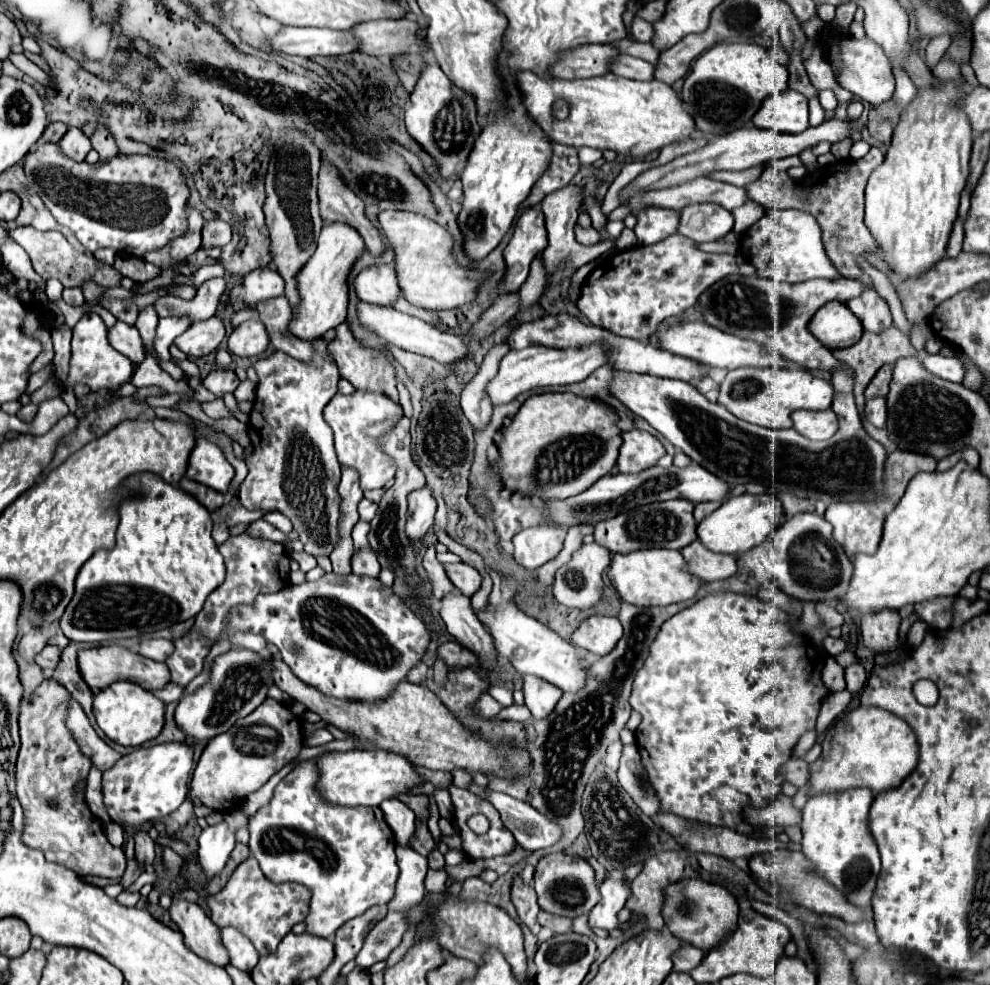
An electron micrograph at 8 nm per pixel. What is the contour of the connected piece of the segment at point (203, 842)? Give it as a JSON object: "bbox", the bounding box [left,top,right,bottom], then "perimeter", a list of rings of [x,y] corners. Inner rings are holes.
{"bbox":[199,811,247,881],"perimeter":[[[239,811],[225,813],[225,819],[219,825],[203,829],[199,835],[199,865],[203,867],[203,873],[207,881],[217,877],[223,867],[229,861],[229,855],[235,847],[235,829],[245,827],[247,817]]]}

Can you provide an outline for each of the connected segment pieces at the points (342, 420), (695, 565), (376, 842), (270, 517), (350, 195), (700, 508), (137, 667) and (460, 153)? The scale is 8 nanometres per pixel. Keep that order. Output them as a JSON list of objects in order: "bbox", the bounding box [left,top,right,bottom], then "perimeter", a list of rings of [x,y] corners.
[{"bbox":[323,391,401,491],"perimeter":[[[355,391],[353,395],[335,395],[327,407],[323,409],[323,419],[335,433],[335,449],[339,455],[339,463],[355,467],[361,475],[361,489],[373,491],[385,487],[389,479],[395,475],[393,461],[383,455],[377,447],[377,437],[393,427],[401,417],[401,407],[381,393],[363,393]]]},{"bbox":[681,541,737,581],"perimeter":[[[693,541],[691,545],[681,549],[687,571],[695,573],[703,581],[721,581],[737,573],[737,557],[709,551],[703,543]]]},{"bbox":[249,761,399,939],"perimeter":[[[315,761],[299,763],[289,775],[285,775],[275,787],[269,805],[261,807],[249,817],[249,849],[257,859],[263,875],[273,883],[301,883],[311,891],[309,915],[305,917],[305,933],[323,939],[333,939],[335,931],[349,919],[365,913],[373,905],[385,905],[395,897],[399,867],[395,859],[395,839],[389,825],[383,819],[379,807],[339,807],[319,801],[313,791],[317,781]]]},{"bbox":[263,511,293,535],"perimeter":[[[271,511],[271,513],[265,513],[265,515],[263,515],[263,519],[265,519],[267,523],[271,523],[273,527],[277,527],[279,531],[283,531],[285,535],[289,535],[289,533],[293,531],[293,527],[291,527],[291,523],[289,523],[289,519],[287,519],[285,515],[281,515],[281,513],[277,513],[277,511]]]},{"bbox":[319,163,383,255],"perimeter":[[[321,163],[319,171],[319,207],[325,221],[343,221],[357,229],[373,255],[379,255],[383,251],[381,233],[365,217],[363,201],[341,183],[339,171],[325,163]]]},{"bbox":[695,501,721,523],"perimeter":[[[713,501],[713,503],[697,503],[695,505],[695,521],[697,523],[701,523],[707,515],[711,515],[717,507],[721,507],[721,503],[717,503],[717,501]]]},{"bbox":[77,645,169,691],"perimeter":[[[119,645],[81,649],[77,653],[77,665],[79,665],[79,673],[81,673],[83,681],[95,689],[103,689],[115,681],[133,681],[133,683],[141,685],[143,689],[153,691],[153,689],[161,689],[169,683],[169,669],[165,667],[165,663],[145,659],[145,657],[131,653],[129,649],[119,647]]]},{"bbox":[405,63,481,179],"perimeter":[[[429,63],[421,73],[411,93],[411,105],[405,109],[405,127],[407,133],[421,145],[421,149],[433,157],[443,179],[451,179],[457,175],[457,167],[467,163],[473,143],[481,133],[473,99],[455,87],[437,63]]]}]

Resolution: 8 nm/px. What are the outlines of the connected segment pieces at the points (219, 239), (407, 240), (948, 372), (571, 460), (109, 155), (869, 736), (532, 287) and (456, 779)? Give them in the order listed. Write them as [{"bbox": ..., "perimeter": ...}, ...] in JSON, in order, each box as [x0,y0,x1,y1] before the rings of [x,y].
[{"bbox":[203,219,231,247],"perimeter":[[[213,219],[205,223],[203,227],[203,245],[205,247],[215,247],[215,245],[225,245],[231,241],[231,227],[219,219]]]},{"bbox":[377,211,483,311],"perimeter":[[[381,211],[377,219],[381,233],[395,253],[395,273],[403,299],[431,311],[461,307],[475,299],[483,275],[475,271],[465,271],[455,263],[451,255],[453,239],[441,225],[407,211]]]},{"bbox":[923,355,965,383],"perimeter":[[[927,355],[923,359],[923,367],[929,369],[929,373],[933,373],[945,381],[951,381],[951,383],[961,383],[963,375],[965,375],[965,369],[957,359],[941,357],[941,355]]]},{"bbox":[493,393,623,499],"perimeter":[[[573,393],[531,395],[513,417],[513,423],[503,431],[499,459],[493,469],[499,473],[501,483],[511,491],[521,491],[541,499],[567,499],[589,489],[599,477],[607,475],[615,467],[619,447],[623,443],[617,421],[617,411],[595,399],[577,397]]]},{"bbox":[91,129,117,161],"perimeter":[[[99,129],[93,137],[91,137],[91,143],[93,143],[93,149],[99,153],[99,159],[101,161],[109,161],[117,155],[117,149],[115,149],[115,141],[113,137],[109,135],[107,129]]]},{"bbox":[807,707,917,797],"perimeter":[[[857,707],[839,717],[823,737],[821,757],[809,765],[807,797],[857,787],[879,791],[899,787],[917,763],[917,739],[911,727],[879,707]]]},{"bbox":[519,257,545,311],"perimeter":[[[537,257],[531,263],[531,273],[527,283],[519,289],[519,311],[527,311],[531,305],[535,305],[543,293],[545,287],[545,271],[543,271],[543,263],[541,257]]]},{"bbox":[452,768,472,789],"perimeter":[[[461,768],[454,769],[452,771],[453,784],[463,789],[469,789],[469,785],[472,783],[472,778],[469,773]]]}]

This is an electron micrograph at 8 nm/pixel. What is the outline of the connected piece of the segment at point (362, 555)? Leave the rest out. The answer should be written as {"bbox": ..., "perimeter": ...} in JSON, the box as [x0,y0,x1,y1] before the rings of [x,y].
{"bbox":[351,547,381,577],"perimeter":[[[371,547],[359,551],[357,555],[353,555],[353,561],[351,561],[351,563],[353,563],[353,573],[355,573],[355,575],[379,577],[381,567],[379,567],[377,555],[375,555],[375,551],[371,551]]]}

